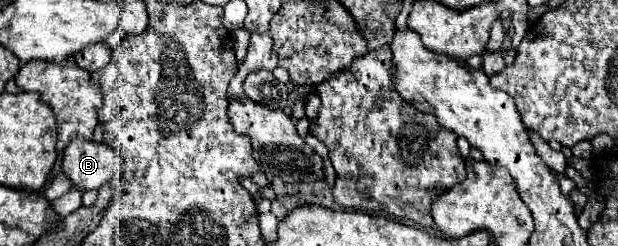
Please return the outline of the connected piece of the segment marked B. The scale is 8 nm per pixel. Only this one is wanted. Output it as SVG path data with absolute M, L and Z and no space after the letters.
M76 136L64 150L62 168L76 188L96 190L112 180L116 170L122 168L122 160L108 144Z

